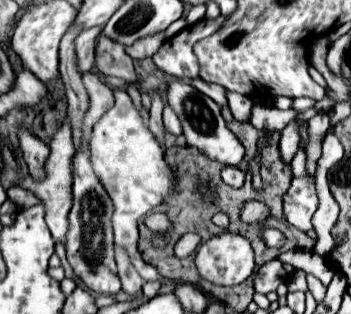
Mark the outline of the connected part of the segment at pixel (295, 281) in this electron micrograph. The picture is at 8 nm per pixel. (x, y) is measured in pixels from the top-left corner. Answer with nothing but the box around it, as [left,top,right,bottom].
[287,271,307,293]

